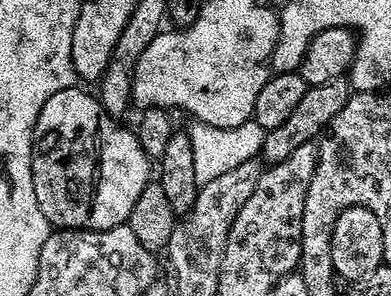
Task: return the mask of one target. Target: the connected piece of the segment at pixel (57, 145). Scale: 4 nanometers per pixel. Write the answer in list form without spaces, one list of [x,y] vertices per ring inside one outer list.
[[[79,86],[58,90],[54,98],[36,113],[36,127],[30,132],[32,154],[32,185],[38,198],[38,208],[56,230],[87,230],[104,232],[107,228],[119,228],[125,223],[138,202],[138,194],[150,182],[154,168],[149,156],[142,150],[135,131],[123,128],[119,119],[107,115],[100,107],[99,99]]]

